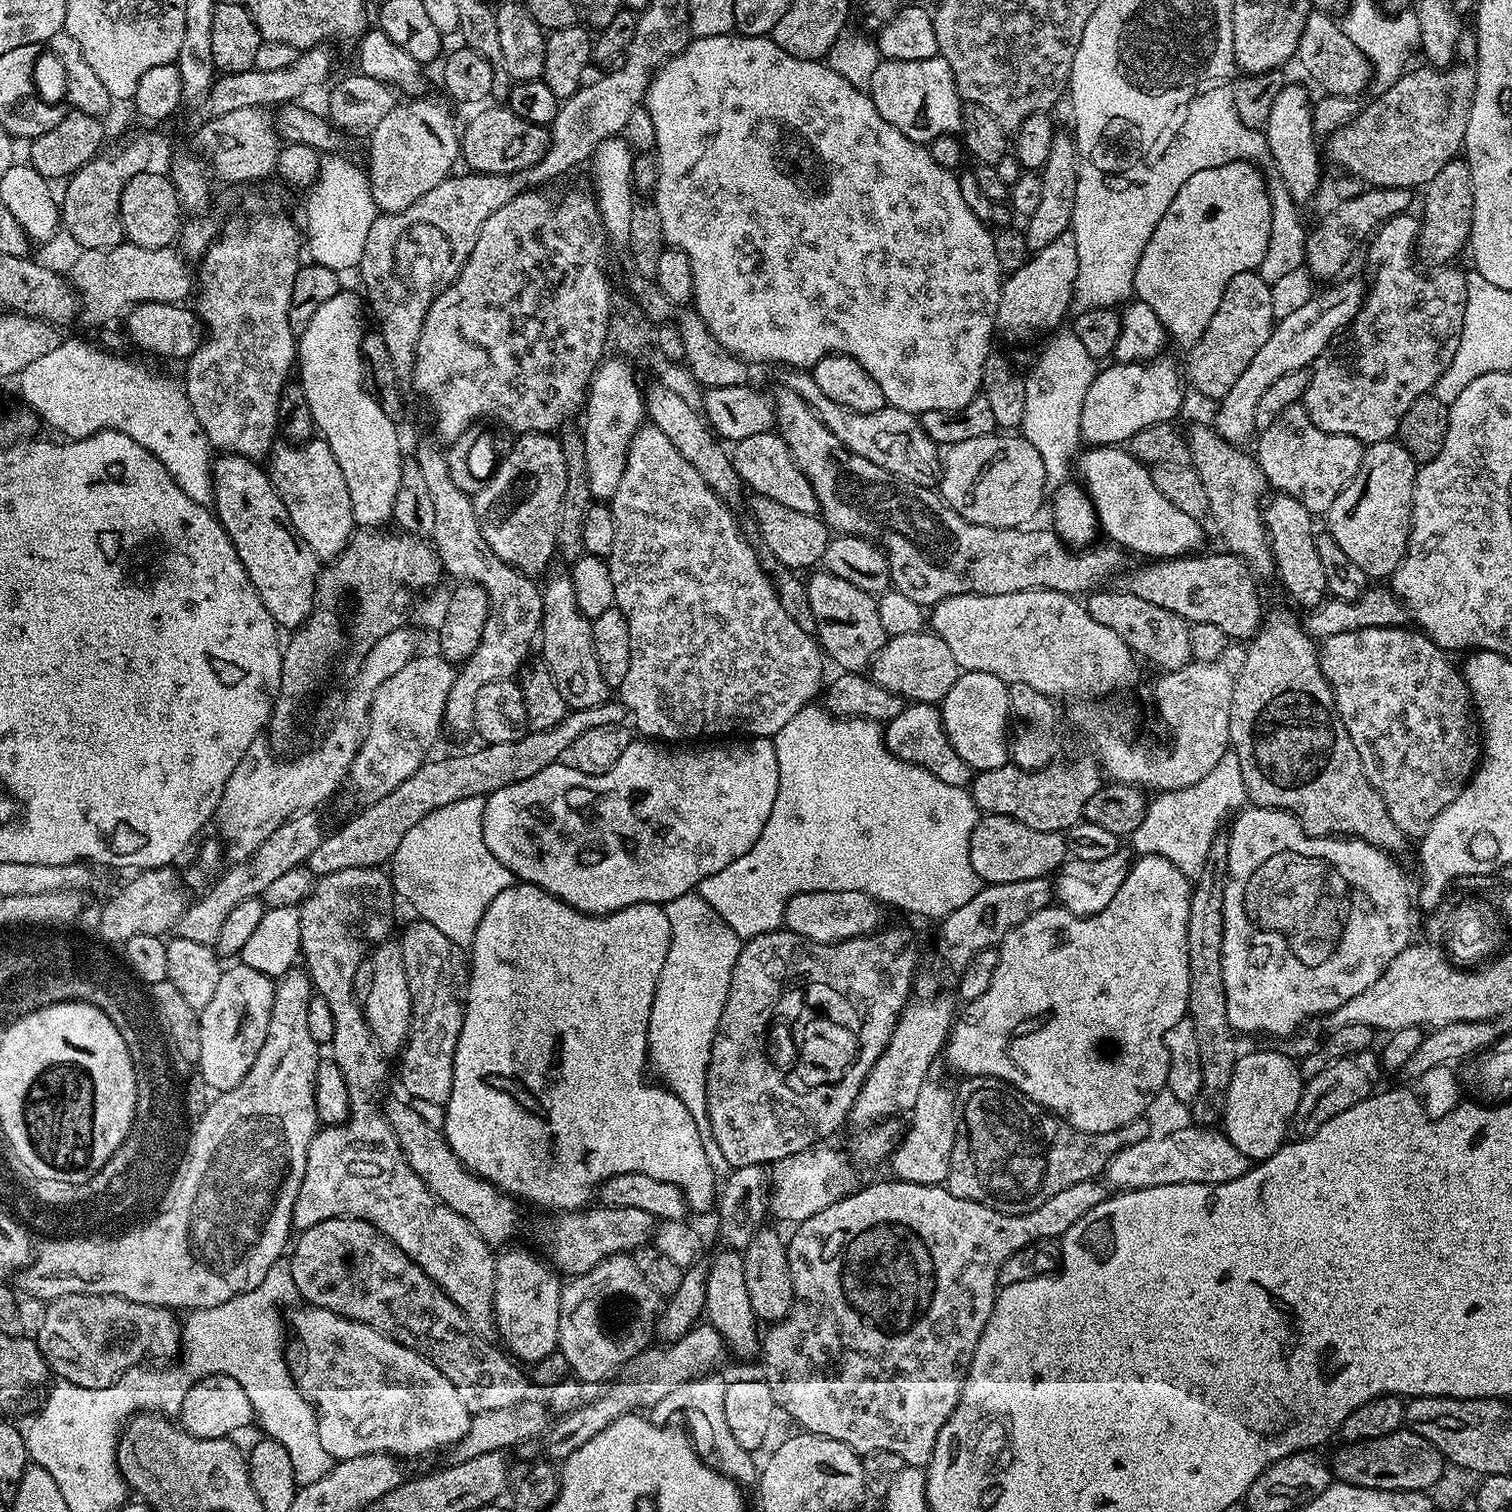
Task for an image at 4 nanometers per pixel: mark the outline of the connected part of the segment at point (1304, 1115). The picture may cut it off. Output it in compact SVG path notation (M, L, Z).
M1375 1051L1359 1052L1353 1056L1341 1056L1333 1059L1318 1075L1311 1077L1303 1085L1301 1100L1298 1102L1296 1113L1291 1123L1300 1134L1311 1134L1318 1130L1330 1118L1342 1114L1342 1110L1350 1110L1358 1102L1362 1102L1367 1096L1373 1095L1377 1087L1376 1079L1382 1076L1380 1057Z

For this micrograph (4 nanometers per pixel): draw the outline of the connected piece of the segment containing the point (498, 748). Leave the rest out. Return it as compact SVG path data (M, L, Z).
M610 698L606 703L598 706L571 709L564 716L558 726L541 732L529 731L527 736L518 738L514 742L502 742L501 744L485 743L484 748L476 748L473 752L464 752L461 756L448 756L445 760L429 759L421 768L414 770L406 782L402 782L390 794L386 794L381 800L373 800L357 816L352 816L337 832L332 832L321 839L318 850L310 857L310 871L313 877L319 878L326 874L332 874L334 870L350 870L351 868L374 868L384 866L391 861L402 838L406 838L406 830L414 826L426 814L430 814L436 808L448 806L450 802L462 802L462 798L474 798L482 796L487 798L494 790L502 786L514 786L514 782L526 782L526 778L534 778L546 766L557 763L571 749L572 744L588 729L597 729L604 725L623 725L630 718L628 708L618 698Z

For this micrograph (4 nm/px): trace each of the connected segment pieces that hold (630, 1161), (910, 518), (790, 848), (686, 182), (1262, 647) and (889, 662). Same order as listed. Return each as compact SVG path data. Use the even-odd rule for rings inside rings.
M514 882L506 890L502 890L490 906L486 906L486 914L482 914L482 922L478 922L478 930L474 934L470 945L470 975L468 977L468 994L464 1002L464 1021L462 1030L458 1034L458 1046L454 1050L454 1084L450 1090L450 1098L444 1107L444 1120L442 1131L450 1150L460 1159L471 1172L476 1173L482 1180L488 1180L495 1184L501 1192L520 1200L533 1200L540 1208L552 1208L551 1210L563 1210L566 1212L577 1211L593 1199L594 1189L603 1184L604 1181L614 1178L618 1174L650 1174L650 1178L662 1178L662 1182L670 1182L682 1190L684 1200L689 1209L694 1213L713 1211L718 1199L717 1173L712 1167L712 1163L706 1158L706 1150L700 1141L698 1126L694 1126L694 1118L690 1118L690 1110L682 1106L680 1099L666 1087L656 1084L644 1084L644 1068L649 1067L648 1063L648 1023L650 1022L650 1006L654 1006L654 990L658 986L658 974L662 974L662 962L666 962L666 954L670 950L670 918L666 918L663 907L658 904L631 904L617 912L610 912L606 916L590 916L587 912L579 912L577 908L572 908L564 900L557 896L551 896L546 890L542 890L536 884L525 884Z
M780 390L780 393L775 393L774 403L775 431L784 439L794 462L810 482L820 503L824 523L837 533L861 536L873 544L879 544L888 556L891 587L922 606L933 606L942 599L971 592L974 595L1000 595L1035 588L1053 588L1054 591L1071 594L1088 594L1107 585L1104 583L1124 564L1125 553L1116 546L1089 546L1076 551L1052 530L1035 532L1032 526L991 528L966 522L940 497L939 491L912 484L909 480L900 480L894 474L882 470L882 466L874 466L874 462L854 454L842 442L838 442L838 438L834 438L834 434L830 434L828 427L817 418L816 411L802 398L798 398L798 394Z
M809 706L794 714L794 718L790 718L790 722L786 722L786 726L782 726L782 730L776 732L774 743L778 754L778 793L774 798L774 809L770 810L770 818L763 827L758 842L742 858L735 859L717 874L704 879L696 889L703 900L713 906L715 912L741 936L741 939L777 931L783 925L785 906L789 898L797 896L798 893L858 890L884 906L893 904L894 907L905 908L916 916L943 918L954 914L958 906L966 906L966 902L970 902L970 898L974 898L974 894L980 892L982 881L978 874L974 874L974 866L970 866L970 834L980 821L982 813L972 800L971 791L968 788L946 786L946 782L942 782L942 778L934 778L930 770L917 764L910 764L889 752L888 745L884 743L884 728L877 721L837 718L823 706Z
M729 34L726 36L698 36L689 39L688 45L683 48L677 56L671 56L662 67L656 69L652 81L648 83L648 89L642 101L643 107L647 108L650 118L654 121L654 138L656 147L654 149L654 167L656 170L656 186L654 189L654 203L658 210L658 215L662 217L662 234L665 245L682 250L686 258L690 258L690 270L694 272L694 290L692 298L696 313L706 322L710 334L726 346L735 356L740 356L745 362L756 364L784 364L788 368L798 368L810 370L819 360L827 356L833 356L836 352L843 356L854 358L882 386L882 394L885 401L891 407L919 414L926 410L962 410L966 402L970 402L981 391L982 370L986 358L993 351L992 334L997 331L996 311L999 308L1000 288L1002 283L1002 273L998 266L998 257L994 255L994 235L988 232L989 225L985 221L979 220L966 206L966 198L962 198L960 181L957 173L950 169L944 169L931 157L929 149L922 144L915 144L906 134L902 134L874 106L872 97L863 88L850 86L842 74L838 74L827 63L818 60L799 60L786 50L782 50L768 36L741 36L739 34Z
M1269 611L1260 625L1260 631L1252 637L1247 649L1246 662L1242 662L1242 670L1234 682L1234 694L1230 702L1230 734L1228 735L1231 751L1236 752L1241 763L1242 782L1245 783L1247 799L1258 808L1280 808L1284 812L1289 812L1309 836L1334 836L1364 840L1367 844L1372 844L1389 854L1397 854L1396 852L1402 851L1404 843L1406 843L1405 834L1402 830L1398 830L1394 818L1390 818L1390 810L1386 810L1386 802L1366 778L1366 774L1362 770L1362 762L1358 758L1358 750L1354 746L1342 718L1336 713L1332 687L1326 682L1320 669L1317 641L1308 635L1303 623L1299 619L1295 620L1290 613Z
M932 630L888 637L870 665L870 678L878 682L878 686L904 697L905 701L917 704L936 704L943 700L950 686L958 682L960 673L953 651Z

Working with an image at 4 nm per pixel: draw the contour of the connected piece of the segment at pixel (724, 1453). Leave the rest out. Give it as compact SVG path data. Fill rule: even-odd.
M700 1374L688 1381L679 1384L666 1398L651 1405L650 1419L653 1424L671 1425L675 1416L684 1419L683 1427L688 1433L693 1448L701 1460L705 1460L716 1472L730 1477L741 1486L755 1485L758 1480L758 1464L755 1464L753 1453L742 1450L738 1442L730 1434L730 1425L726 1423L726 1413L722 1406L722 1398L726 1398L725 1377L712 1376L716 1374Z

